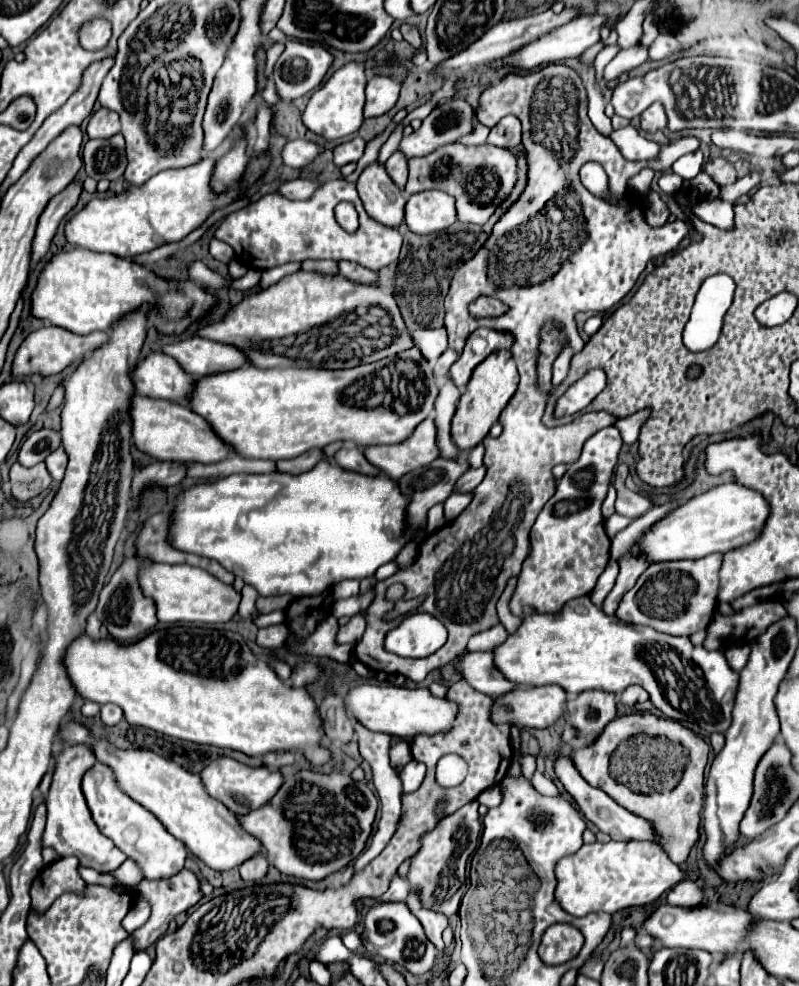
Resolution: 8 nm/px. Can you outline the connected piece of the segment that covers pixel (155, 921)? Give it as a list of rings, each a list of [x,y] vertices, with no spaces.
[[[79,866],[79,872],[81,872],[81,878],[83,878],[87,884],[101,884],[101,886],[105,886],[105,888],[111,888],[113,892],[131,894],[133,898],[147,900],[147,902],[151,904],[151,908],[153,908],[151,918],[147,920],[145,926],[141,926],[139,930],[135,930],[135,934],[133,934],[133,936],[135,936],[137,950],[145,950],[147,946],[151,946],[153,942],[157,942],[157,940],[165,934],[169,922],[171,922],[179,912],[189,910],[191,906],[195,906],[195,904],[203,898],[199,878],[197,878],[191,870],[187,870],[187,868],[183,868],[179,874],[175,874],[175,876],[171,876],[171,878],[165,878],[165,880],[143,880],[143,882],[137,884],[137,886],[125,886],[123,882],[119,882],[117,878],[113,878],[113,874],[97,874],[97,872],[93,872],[91,868],[81,868],[81,866]]]

